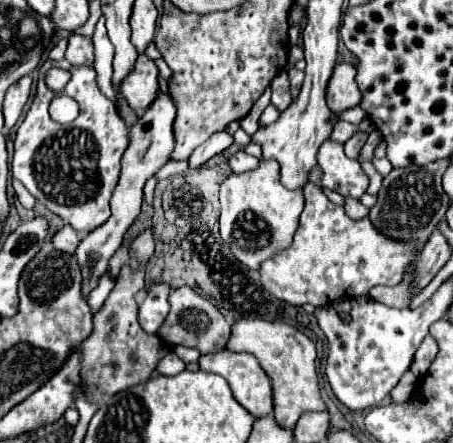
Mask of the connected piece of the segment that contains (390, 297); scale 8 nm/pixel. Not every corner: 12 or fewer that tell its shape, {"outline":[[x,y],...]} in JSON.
{"outline":[[413,266],[405,272],[401,286],[377,286],[369,292],[371,298],[385,306],[407,308],[409,278]]}

